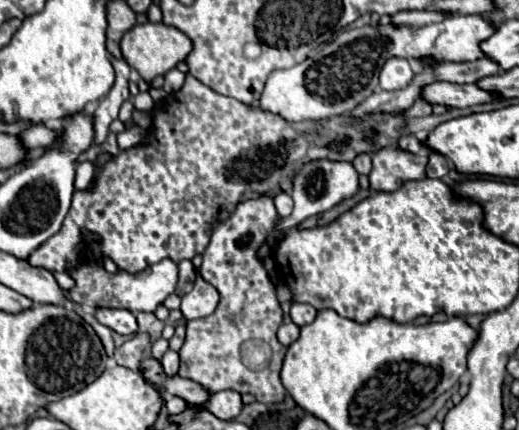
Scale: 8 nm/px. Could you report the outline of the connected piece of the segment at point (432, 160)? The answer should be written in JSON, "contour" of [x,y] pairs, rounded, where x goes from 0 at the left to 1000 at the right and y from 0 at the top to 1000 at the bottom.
{"contour":[[[830,353],[827,358],[827,381],[823,381],[823,414],[861,414],[861,400],[865,400],[865,381],[861,381],[861,367],[850,363],[846,353]]]}

